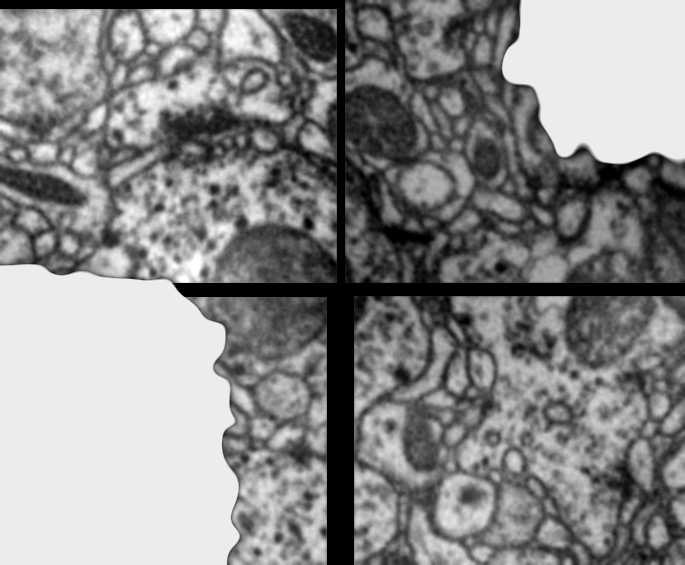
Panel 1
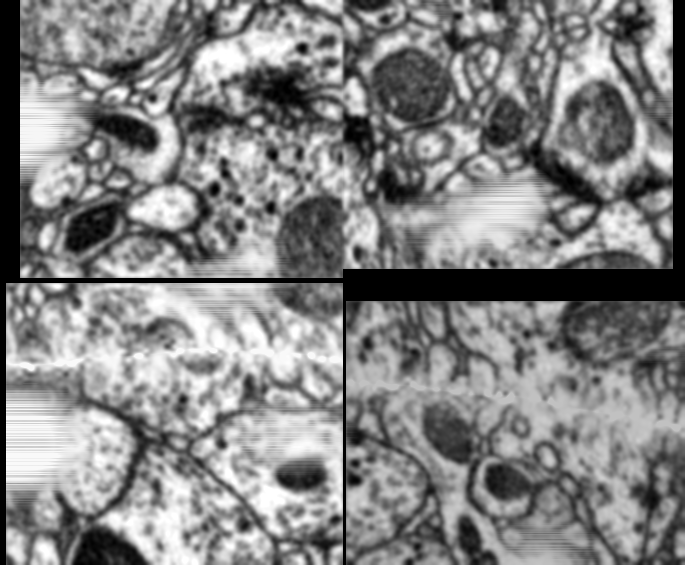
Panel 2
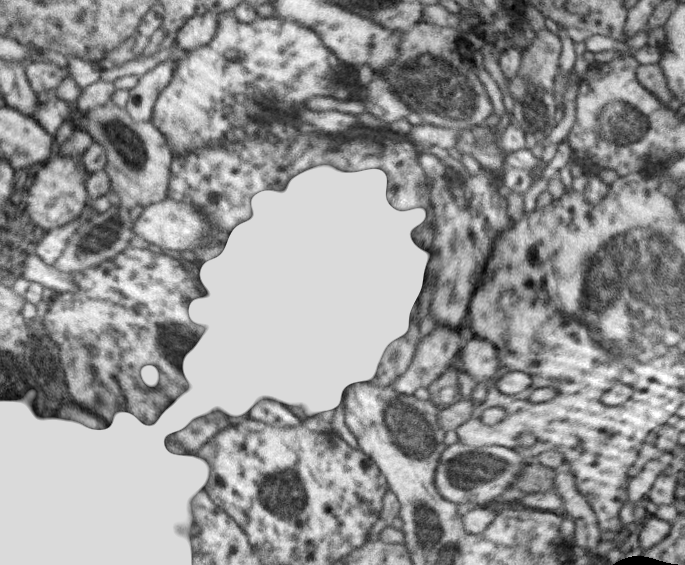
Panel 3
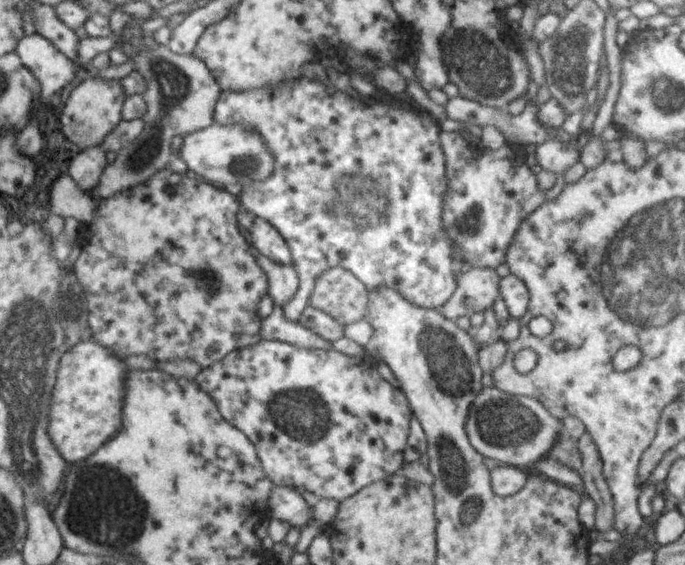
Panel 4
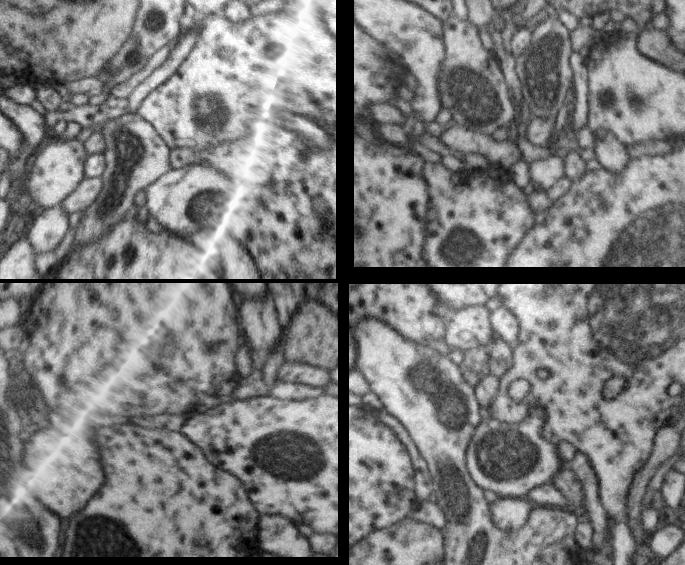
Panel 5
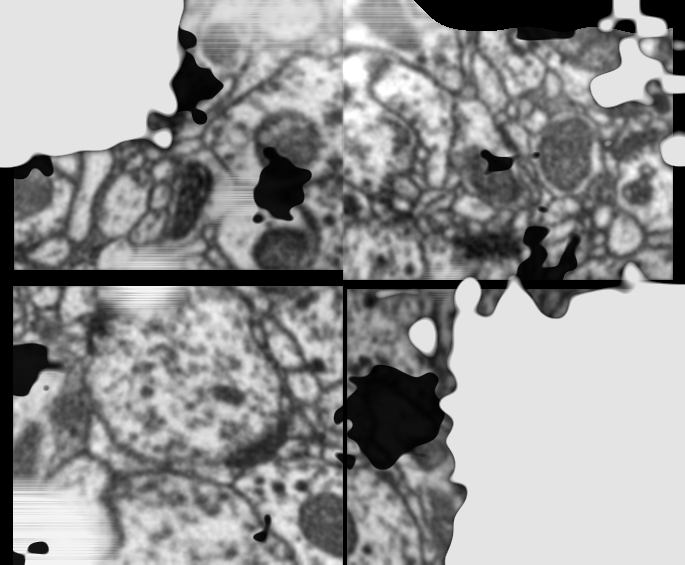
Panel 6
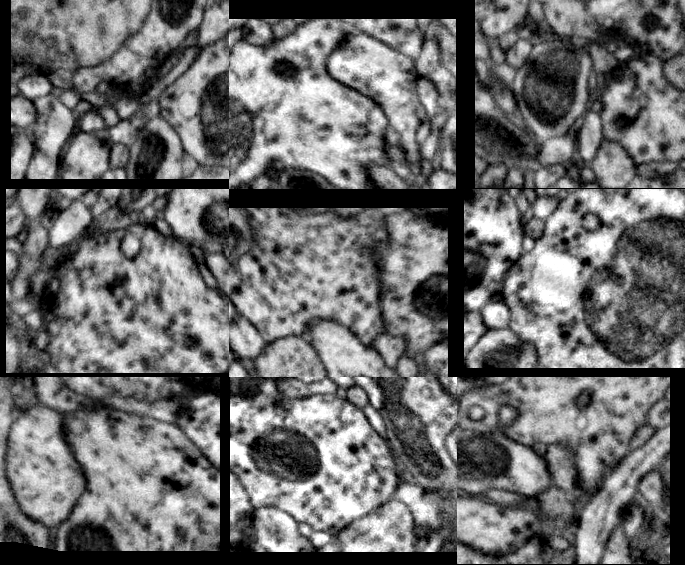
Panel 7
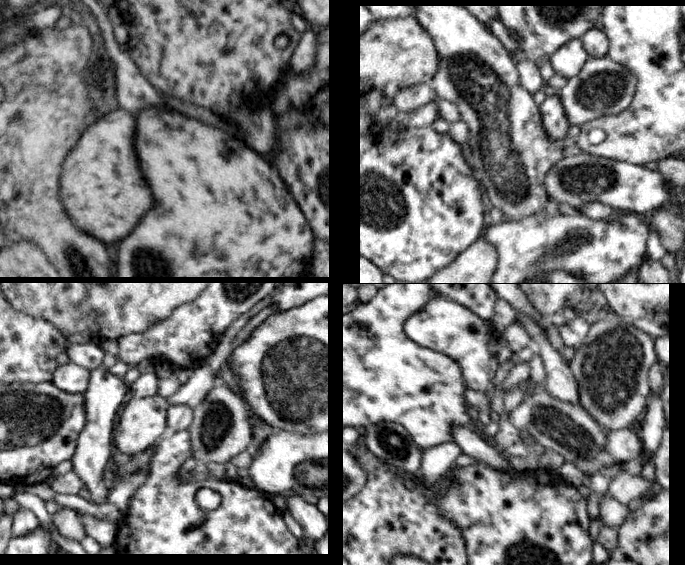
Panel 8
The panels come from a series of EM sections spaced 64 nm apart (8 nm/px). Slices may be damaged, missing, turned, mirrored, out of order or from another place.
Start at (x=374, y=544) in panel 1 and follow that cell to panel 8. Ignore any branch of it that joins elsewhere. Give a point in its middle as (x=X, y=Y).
(x=407, y=203)

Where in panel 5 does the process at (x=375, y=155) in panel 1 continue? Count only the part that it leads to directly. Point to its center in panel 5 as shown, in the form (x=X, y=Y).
(x=472, y=82)

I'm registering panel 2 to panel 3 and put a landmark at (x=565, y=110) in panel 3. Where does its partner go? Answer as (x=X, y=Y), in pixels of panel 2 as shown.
(x=544, y=106)

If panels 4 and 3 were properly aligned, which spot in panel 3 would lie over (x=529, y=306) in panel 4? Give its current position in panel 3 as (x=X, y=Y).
(x=497, y=366)

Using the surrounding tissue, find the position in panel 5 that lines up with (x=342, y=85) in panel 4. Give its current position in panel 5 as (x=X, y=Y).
(x=292, y=115)

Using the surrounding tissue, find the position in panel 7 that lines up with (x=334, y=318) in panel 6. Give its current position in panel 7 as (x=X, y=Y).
(x=269, y=278)

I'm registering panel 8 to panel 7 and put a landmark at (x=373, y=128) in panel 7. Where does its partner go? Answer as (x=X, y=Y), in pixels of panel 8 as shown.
(x=445, y=383)

